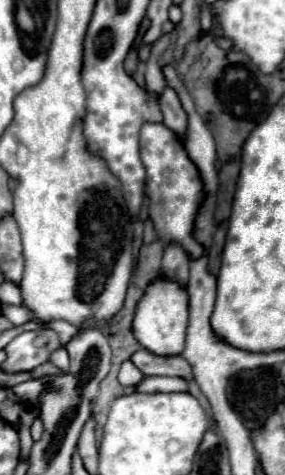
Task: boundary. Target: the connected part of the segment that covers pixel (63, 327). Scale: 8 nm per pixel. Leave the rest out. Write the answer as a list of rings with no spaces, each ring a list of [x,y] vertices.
[[[47,322],[47,326],[49,328],[53,328],[53,330],[57,330],[59,334],[61,334],[61,342],[65,344],[65,340],[69,340],[73,334],[77,334],[77,328],[73,328],[69,322]]]

